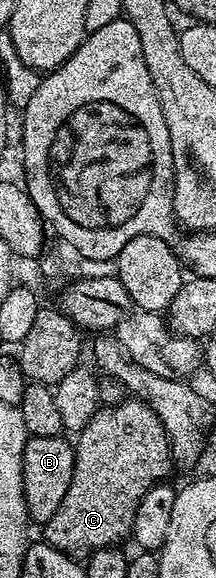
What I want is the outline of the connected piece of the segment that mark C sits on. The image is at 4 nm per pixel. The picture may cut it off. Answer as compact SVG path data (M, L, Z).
M131 397L125 399L123 403L119 403L117 407L101 406L97 409L92 420L75 436L74 446L76 448L76 460L74 461L74 477L70 477L70 489L66 489L66 497L62 497L62 505L58 505L58 513L54 513L54 517L50 517L50 521L43 524L42 531L44 531L44 535L42 535L42 539L43 542L48 543L54 549L58 549L62 554L68 555L71 559L84 561L98 549L123 544L123 539L127 540L131 536L132 522L142 497L146 497L146 493L151 487L156 486L158 483L163 483L169 478L168 474L174 471L174 460L172 448L168 446L168 438L164 432L164 426L162 421L158 421L154 409L150 409L150 405L146 405L141 399Z

